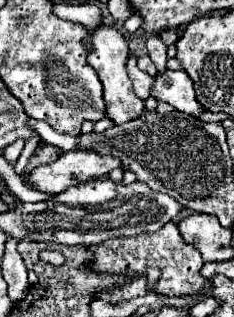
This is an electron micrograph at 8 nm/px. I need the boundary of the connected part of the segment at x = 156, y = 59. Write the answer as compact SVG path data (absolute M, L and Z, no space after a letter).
M158 34L150 36L148 42L146 42L146 48L148 48L148 56L152 58L158 74L166 72L166 60L168 60L166 58L166 44L160 40L160 36Z

